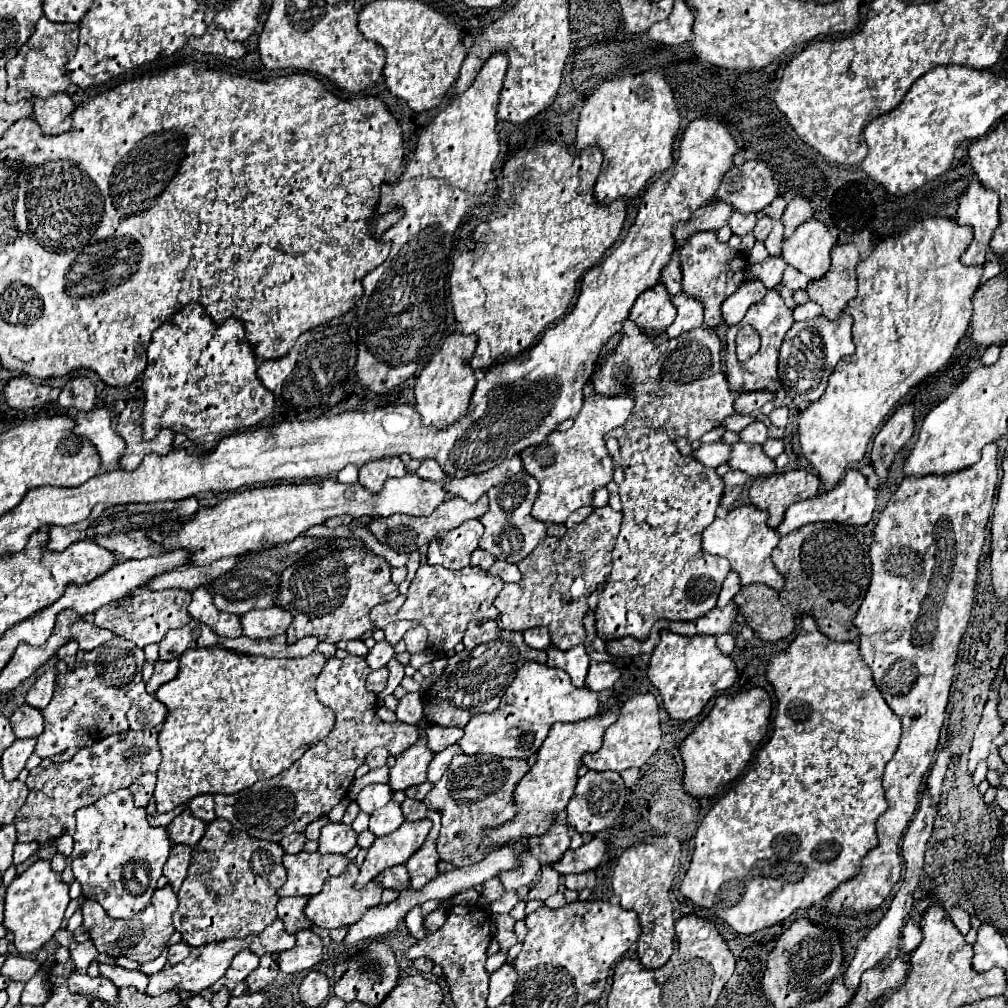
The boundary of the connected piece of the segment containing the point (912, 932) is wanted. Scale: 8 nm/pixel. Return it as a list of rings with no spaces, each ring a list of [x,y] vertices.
[[[910,917],[910,921],[902,931],[902,951],[912,953],[920,945],[920,941],[922,941],[922,931],[918,927],[918,921],[916,917]]]

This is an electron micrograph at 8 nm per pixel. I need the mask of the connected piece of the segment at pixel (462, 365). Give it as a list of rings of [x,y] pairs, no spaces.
[[[460,333],[448,335],[446,341],[442,343],[442,349],[422,369],[414,387],[414,395],[416,395],[416,411],[422,415],[424,425],[446,429],[456,419],[466,415],[476,385],[474,371],[470,369],[470,357],[474,353],[476,339],[478,339],[476,335],[460,335]]]

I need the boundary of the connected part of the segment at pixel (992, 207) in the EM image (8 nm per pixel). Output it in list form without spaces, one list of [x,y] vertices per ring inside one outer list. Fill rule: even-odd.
[[[974,179],[960,197],[956,221],[966,221],[974,231],[974,241],[962,255],[964,265],[982,265],[990,251],[990,239],[998,227],[998,195]]]

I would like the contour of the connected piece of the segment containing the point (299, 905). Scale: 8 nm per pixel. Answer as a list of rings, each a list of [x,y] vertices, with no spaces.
[[[284,897],[278,901],[278,917],[284,921],[284,927],[288,933],[296,933],[300,929],[310,929],[312,923],[304,915],[304,907],[308,903],[308,897]]]

